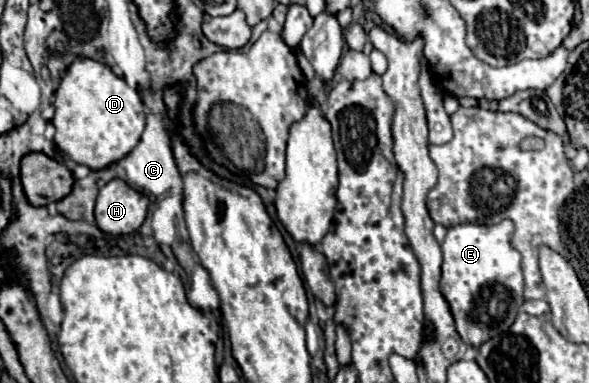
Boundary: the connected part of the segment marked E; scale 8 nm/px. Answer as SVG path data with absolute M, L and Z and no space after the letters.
M510 220L498 226L458 224L448 230L442 242L442 278L440 290L450 306L460 338L478 348L482 342L506 332L520 306L524 304L524 278L520 254L510 246L514 224Z

